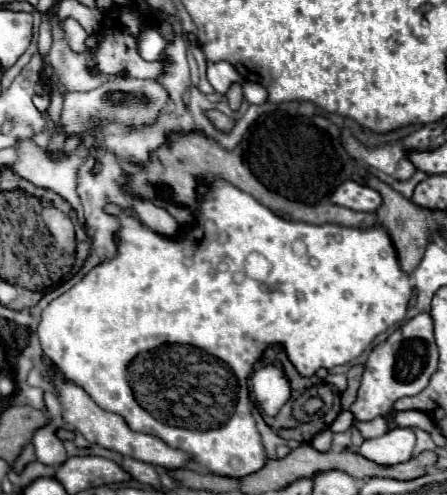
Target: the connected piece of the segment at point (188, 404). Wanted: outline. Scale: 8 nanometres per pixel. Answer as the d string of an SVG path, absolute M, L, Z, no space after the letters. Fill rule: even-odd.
M216 179L212 187L210 185L200 187L200 193L204 195L204 203L202 203L200 211L196 213L200 223L190 227L190 235L184 231L178 239L166 239L164 235L158 235L152 229L142 227L136 219L122 215L120 209L114 205L106 207L106 211L118 215L120 223L122 223L122 229L118 231L118 255L112 261L106 261L106 263L94 267L78 285L74 285L70 291L66 291L58 299L54 299L42 311L38 335L40 335L44 355L52 357L54 363L64 371L64 375L68 375L68 379L74 381L76 385L84 387L86 393L90 393L90 397L102 409L122 415L132 431L150 433L154 437L160 437L170 447L186 451L188 455L192 455L192 463L196 467L206 467L202 471L210 471L216 475L228 475L228 477L244 477L244 475L258 471L266 461L266 453L264 453L260 433L256 429L254 419L242 419L242 397L248 399L248 375L250 375L256 359L260 359L262 351L270 343L282 343L290 361L306 377L314 375L318 371L318 367L330 369L334 365L344 365L344 363L356 359L374 341L376 335L384 333L388 327L400 323L406 317L408 301L412 297L412 285L410 285L410 277L400 269L396 251L390 243L390 237L386 235L386 231L382 227L360 231L360 229L350 229L350 227L340 227L340 225L310 225L310 223L286 221L282 217L274 217L274 213L268 207L264 207L262 203L258 203L252 195L240 191L238 187L234 187L222 179ZM204 221L214 221L218 235L228 233L224 251L222 251L222 245L220 245L220 249L218 249L218 245L216 245L216 249L200 249L202 247L200 237L206 235ZM252 251L262 253L272 263L272 271L266 281L250 279L244 273L244 259Z

